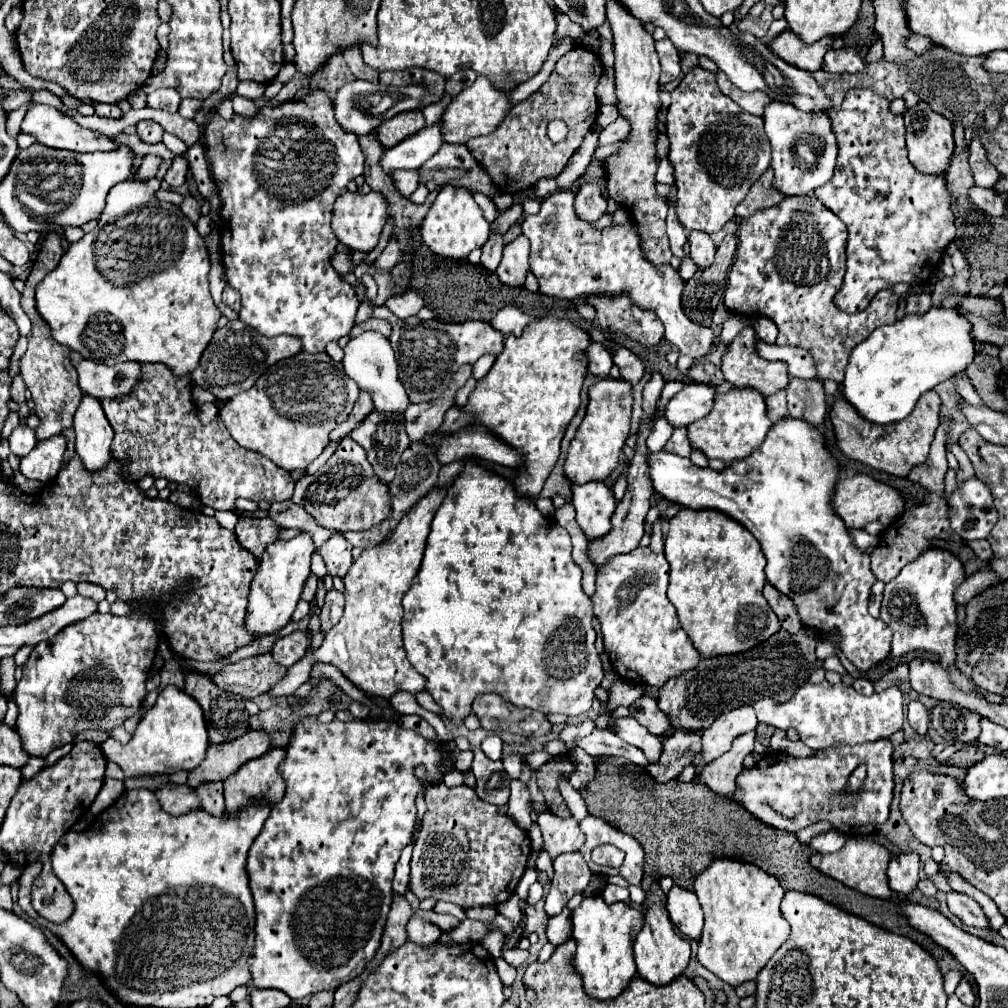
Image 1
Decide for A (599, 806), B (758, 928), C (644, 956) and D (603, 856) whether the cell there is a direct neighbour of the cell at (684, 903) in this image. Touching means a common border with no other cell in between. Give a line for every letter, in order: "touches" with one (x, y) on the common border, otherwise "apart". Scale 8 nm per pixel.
A: touches (683, 887)
B: touches (703, 912)
C: touches (671, 918)
D: apart

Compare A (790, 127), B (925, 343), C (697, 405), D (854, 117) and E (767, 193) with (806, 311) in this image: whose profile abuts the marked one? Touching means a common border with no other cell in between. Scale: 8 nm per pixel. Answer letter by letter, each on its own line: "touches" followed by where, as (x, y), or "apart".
A: touches (796, 195)
B: touches (860, 343)
C: apart
D: touches (846, 261)
E: touches (762, 209)

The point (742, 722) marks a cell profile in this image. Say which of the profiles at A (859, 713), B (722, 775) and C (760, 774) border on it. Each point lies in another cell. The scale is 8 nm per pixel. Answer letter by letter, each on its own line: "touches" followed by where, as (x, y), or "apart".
A: touches (755, 713)
B: touches (726, 751)
C: apart

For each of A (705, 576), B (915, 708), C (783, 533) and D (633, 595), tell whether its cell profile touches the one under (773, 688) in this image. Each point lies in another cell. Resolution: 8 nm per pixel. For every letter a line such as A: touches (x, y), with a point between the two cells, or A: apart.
A: touches (741, 651)
B: apart
C: touches (814, 628)
D: touches (682, 671)

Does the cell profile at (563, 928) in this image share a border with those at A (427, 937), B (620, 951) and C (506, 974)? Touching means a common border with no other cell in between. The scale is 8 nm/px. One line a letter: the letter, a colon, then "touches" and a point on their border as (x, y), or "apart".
A: apart
B: touches (571, 923)
C: apart

